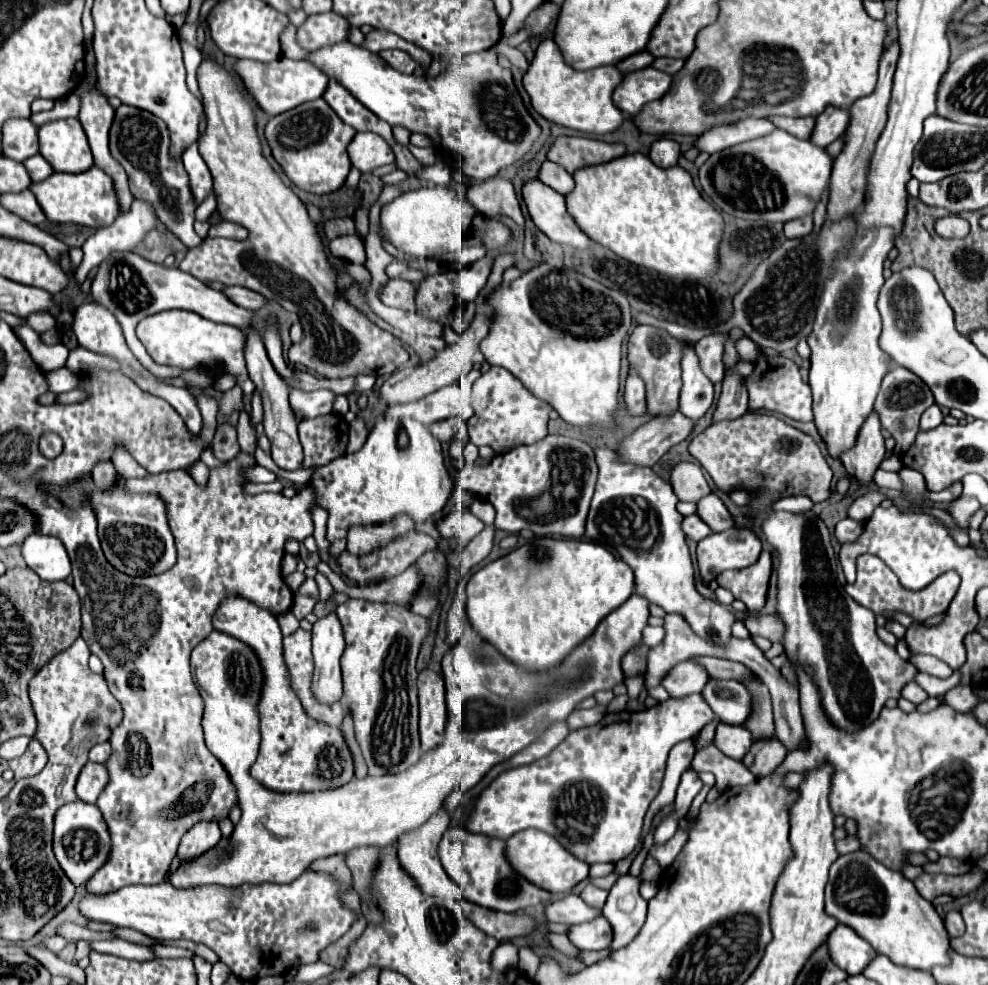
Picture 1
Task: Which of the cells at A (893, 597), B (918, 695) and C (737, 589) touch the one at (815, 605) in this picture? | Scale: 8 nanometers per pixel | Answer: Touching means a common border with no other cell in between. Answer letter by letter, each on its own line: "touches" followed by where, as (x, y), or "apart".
A: touches (858, 602)
B: touches (904, 686)
C: touches (774, 562)

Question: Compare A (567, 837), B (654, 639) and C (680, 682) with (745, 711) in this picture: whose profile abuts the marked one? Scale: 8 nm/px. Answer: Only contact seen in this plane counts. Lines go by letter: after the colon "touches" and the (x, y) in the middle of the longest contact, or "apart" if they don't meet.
A: touches (708, 704)
B: apart
C: touches (705, 685)

